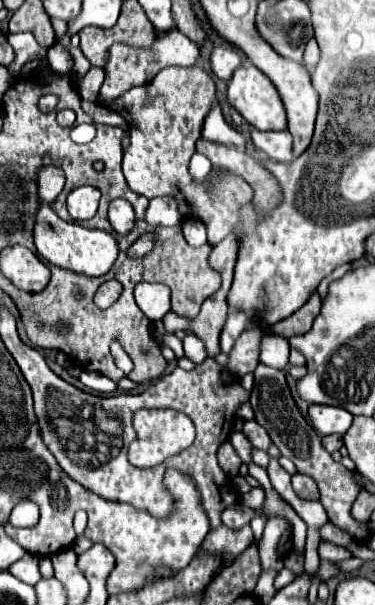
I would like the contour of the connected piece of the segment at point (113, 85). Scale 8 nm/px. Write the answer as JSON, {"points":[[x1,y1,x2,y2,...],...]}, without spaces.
{"points":[[172,30,168,34,158,34,156,42,150,50,144,48,130,48,124,44,114,44,108,50,108,60,104,64,104,74,106,80,102,84,102,98,104,100,114,100,116,96,120,96,122,92,130,90,132,86,140,86,140,84,148,84,152,82,152,78,168,66,182,66,182,68,192,68,196,66,200,56,198,46,184,34,180,34,178,30]]}

